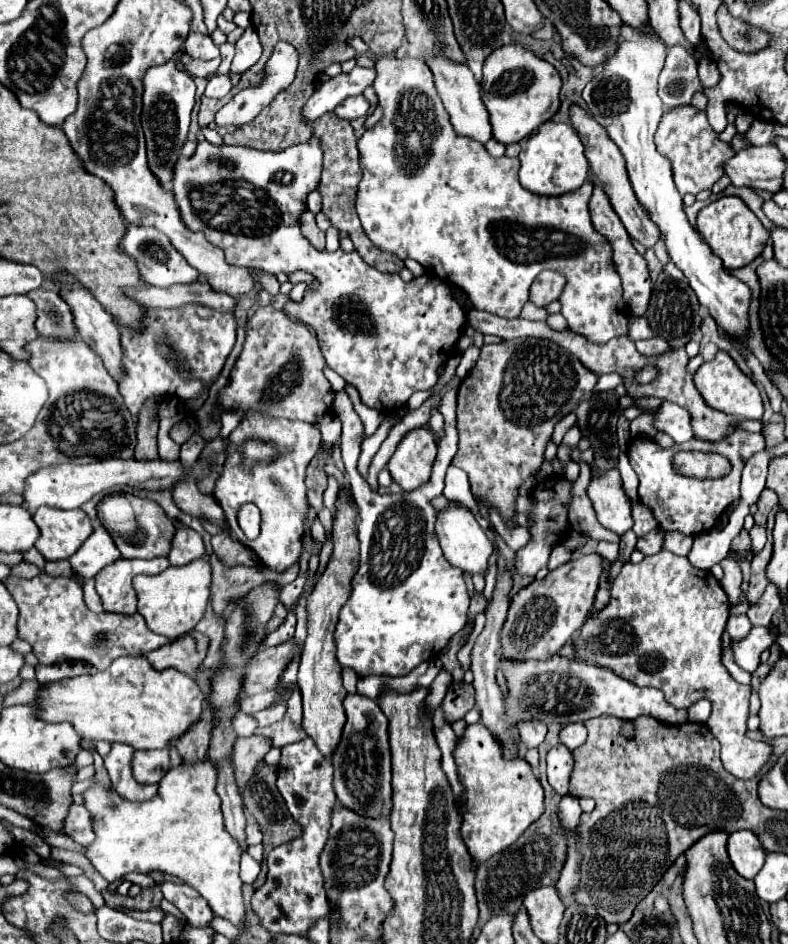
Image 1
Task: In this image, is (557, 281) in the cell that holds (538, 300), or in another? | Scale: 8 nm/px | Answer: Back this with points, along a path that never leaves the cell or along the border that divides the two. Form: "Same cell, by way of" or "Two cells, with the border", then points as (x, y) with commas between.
Same cell, by way of (553, 294)

